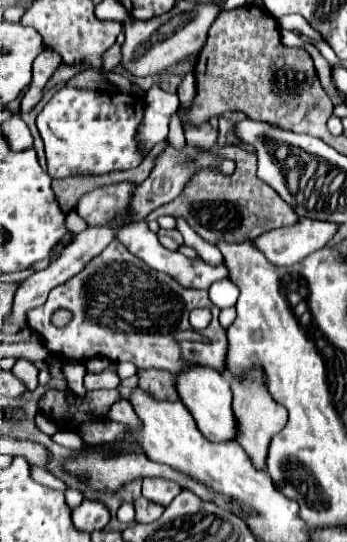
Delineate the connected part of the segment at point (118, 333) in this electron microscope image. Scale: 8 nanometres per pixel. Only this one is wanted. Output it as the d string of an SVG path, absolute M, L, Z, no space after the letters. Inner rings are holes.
M114 239L78 275L74 275L66 283L54 287L48 293L48 301L44 305L30 309L26 313L26 321L28 321L28 327L40 335L42 345L54 357L60 357L66 361L84 361L84 359L92 359L92 357L106 357L112 361L132 361L140 369L156 367L156 369L168 369L170 373L176 373L190 363L208 365L218 371L224 371L224 351L228 349L228 341L226 341L226 331L218 323L218 313L220 313L220 309L208 299L208 291L192 291L192 289L180 287L170 275L164 275L160 271L146 267L146 263L142 259L136 259L118 239ZM194 307L210 307L210 311L212 311L212 323L204 331L200 331L200 335L206 337L208 343L202 343L202 341L182 341L180 343L180 341L176 341L178 331L190 329L188 313ZM58 309L66 309L72 313L72 319L64 327L56 327L52 323L52 313L56 313Z

